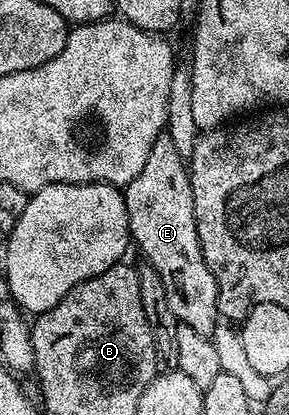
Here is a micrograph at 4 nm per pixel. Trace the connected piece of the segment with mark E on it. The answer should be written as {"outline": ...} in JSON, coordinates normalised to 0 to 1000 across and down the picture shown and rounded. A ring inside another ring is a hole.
{"outline":[[[564,323],[540,333],[540,342],[526,352],[526,361],[512,361],[512,381],[498,390],[498,410],[484,419],[471,419],[471,429],[457,429],[450,443],[433,446],[429,470],[436,477],[436,513],[443,516],[443,545],[450,547],[450,576],[478,598],[509,617],[516,643],[540,648],[554,660],[554,680],[567,680],[567,708],[581,708],[581,737],[595,737],[595,757],[616,771],[619,781],[637,786],[664,786],[664,793],[706,810],[737,812],[740,798],[761,778],[754,757],[754,692],[747,689],[747,670],[734,660],[734,651],[720,651],[720,641],[706,631],[706,612],[692,602],[692,573],[678,554],[678,516],[671,513],[671,489],[664,487],[664,448],[657,446],[657,407],[647,388],[630,381],[619,361],[595,347],[595,333]]]}

